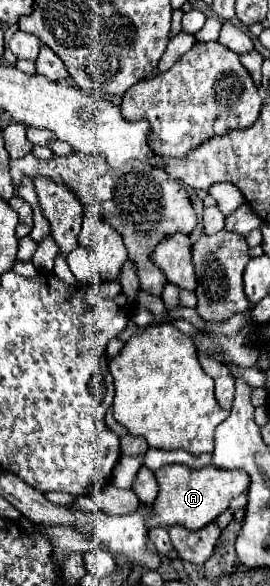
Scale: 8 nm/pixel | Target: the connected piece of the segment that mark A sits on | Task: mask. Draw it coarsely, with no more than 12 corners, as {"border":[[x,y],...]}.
{"border":[[164,465],[144,525],[198,531],[250,487],[242,469]]}

